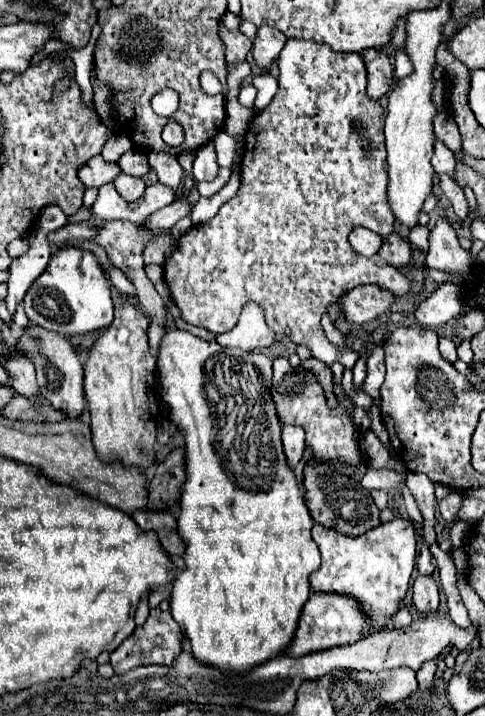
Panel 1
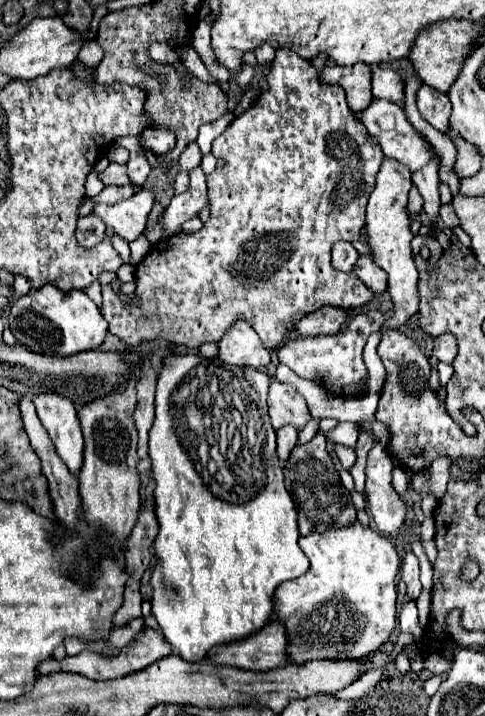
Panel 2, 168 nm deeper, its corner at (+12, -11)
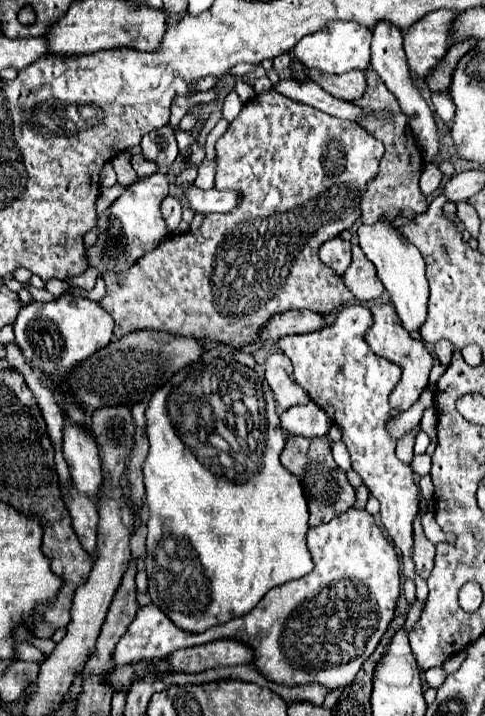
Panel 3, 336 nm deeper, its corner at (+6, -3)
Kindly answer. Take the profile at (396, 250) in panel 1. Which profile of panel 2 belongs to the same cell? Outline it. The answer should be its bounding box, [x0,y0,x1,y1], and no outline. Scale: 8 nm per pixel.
[354,255,388,291]

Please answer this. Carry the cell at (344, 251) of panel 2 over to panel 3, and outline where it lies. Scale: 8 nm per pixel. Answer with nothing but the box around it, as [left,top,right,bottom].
[318,237,352,275]

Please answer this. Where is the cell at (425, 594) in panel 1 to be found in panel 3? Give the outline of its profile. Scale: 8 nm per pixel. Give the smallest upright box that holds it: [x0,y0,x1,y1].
[414,513,436,579]

